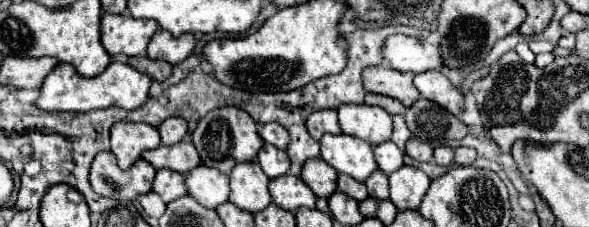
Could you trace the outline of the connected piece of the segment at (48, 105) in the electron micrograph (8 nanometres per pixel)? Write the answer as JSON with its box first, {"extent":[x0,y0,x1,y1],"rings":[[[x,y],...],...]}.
{"extent":[37,62,153,112],"rings":[[[111,62],[103,74],[93,78],[85,76],[81,78],[79,74],[75,74],[71,64],[59,64],[43,82],[37,106],[47,112],[89,112],[95,108],[109,108],[109,106],[135,110],[149,102],[151,84],[153,84],[151,76],[123,62]]]}

